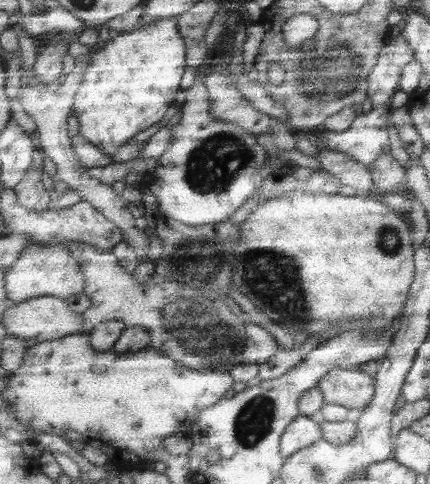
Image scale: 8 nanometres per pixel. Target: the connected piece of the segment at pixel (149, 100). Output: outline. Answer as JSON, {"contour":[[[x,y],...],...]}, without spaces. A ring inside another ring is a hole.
{"contour":[[[179,18],[149,22],[138,30],[111,36],[104,48],[94,55],[87,68],[84,86],[76,97],[74,111],[80,122],[79,133],[113,156],[135,136],[157,125],[175,105],[175,99],[183,89],[184,75],[190,67],[187,65],[187,45]]]}

